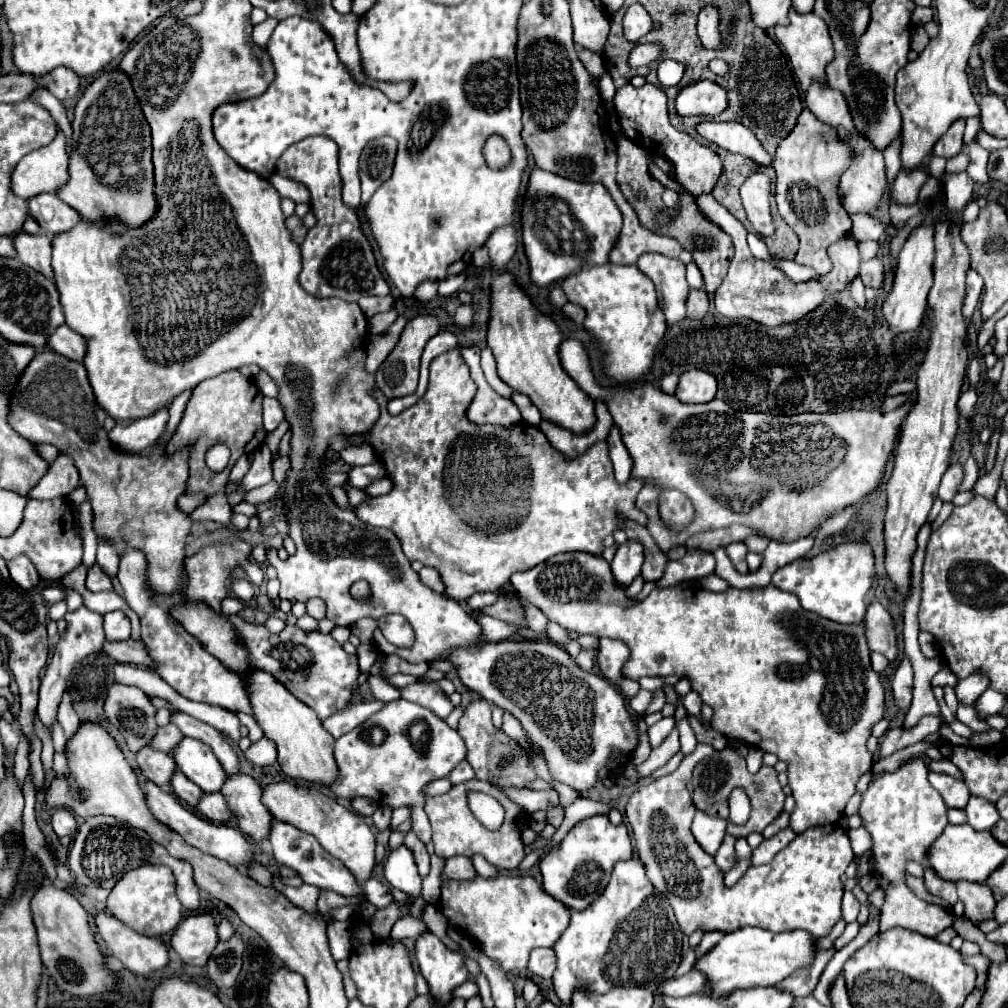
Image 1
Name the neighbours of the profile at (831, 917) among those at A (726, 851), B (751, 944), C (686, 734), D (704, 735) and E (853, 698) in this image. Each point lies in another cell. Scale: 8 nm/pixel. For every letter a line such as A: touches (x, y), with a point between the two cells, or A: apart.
A: touches (717, 864)
B: touches (774, 931)
C: touches (693, 750)
D: touches (708, 744)
E: touches (817, 825)

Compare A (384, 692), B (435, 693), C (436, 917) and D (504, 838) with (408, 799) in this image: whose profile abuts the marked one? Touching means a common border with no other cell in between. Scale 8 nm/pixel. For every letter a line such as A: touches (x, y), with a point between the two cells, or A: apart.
A: touches (392, 700)
B: touches (421, 706)
C: apart
D: touches (428, 819)

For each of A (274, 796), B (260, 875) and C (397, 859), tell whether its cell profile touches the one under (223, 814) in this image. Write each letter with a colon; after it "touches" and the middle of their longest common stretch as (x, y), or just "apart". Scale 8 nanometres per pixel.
A: apart
B: apart
C: apart

